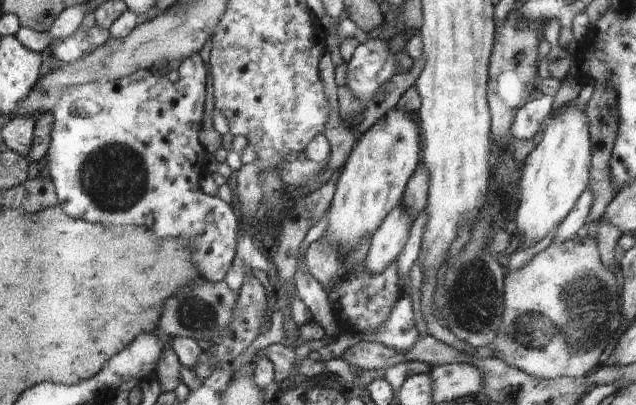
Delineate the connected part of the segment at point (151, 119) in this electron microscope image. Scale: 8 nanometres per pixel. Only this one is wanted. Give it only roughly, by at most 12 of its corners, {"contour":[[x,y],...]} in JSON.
{"contour":[[211,72],[67,88],[48,166],[58,206],[189,240],[204,281],[239,215],[205,193]]}

